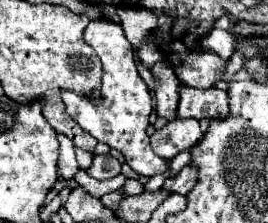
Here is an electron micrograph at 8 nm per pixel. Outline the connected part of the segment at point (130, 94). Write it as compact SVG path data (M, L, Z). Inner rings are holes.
M107 19L91 21L85 29L85 41L95 49L103 63L103 75L101 75L101 87L99 97L89 99L81 97L79 93L65 91L61 93L61 99L65 103L67 113L79 123L83 131L93 135L97 141L107 143L111 149L117 149L123 153L125 163L143 177L153 177L167 171L167 163L157 157L149 145L147 125L151 115L151 95L147 91L145 81L139 77L137 63L133 57L133 47L125 39L125 33L121 25L111 23Z

